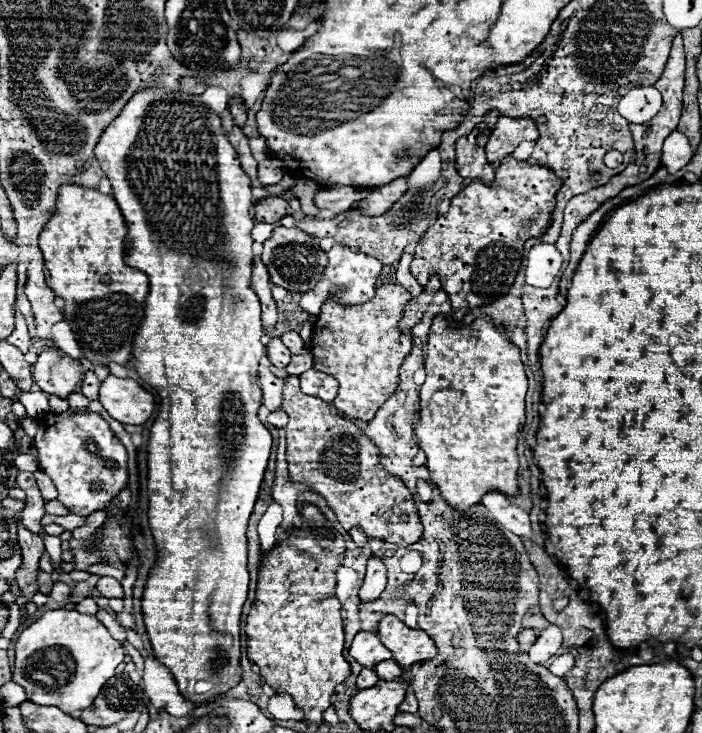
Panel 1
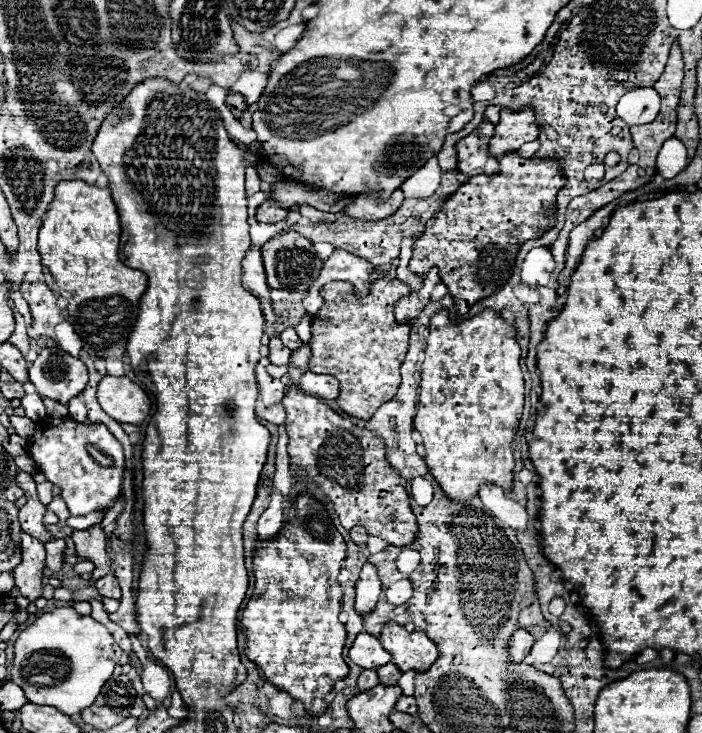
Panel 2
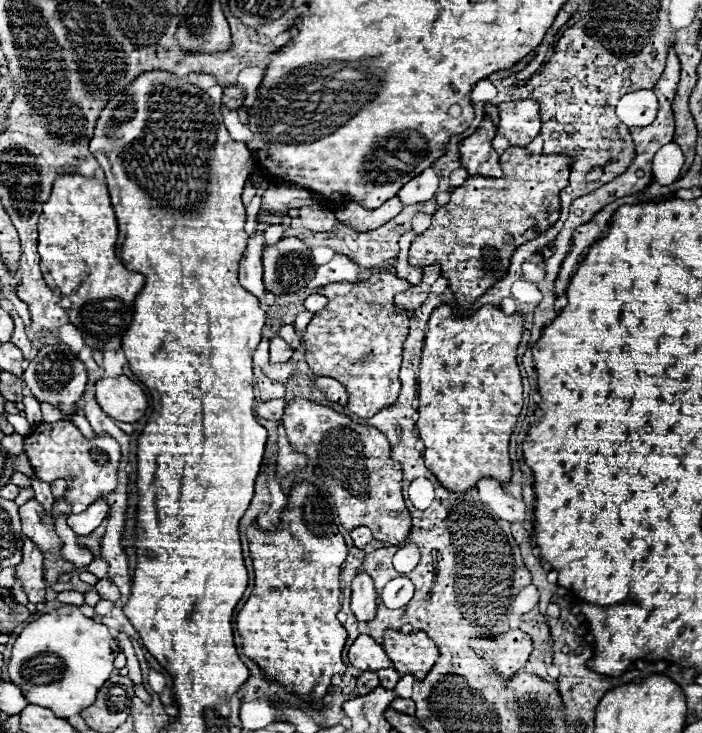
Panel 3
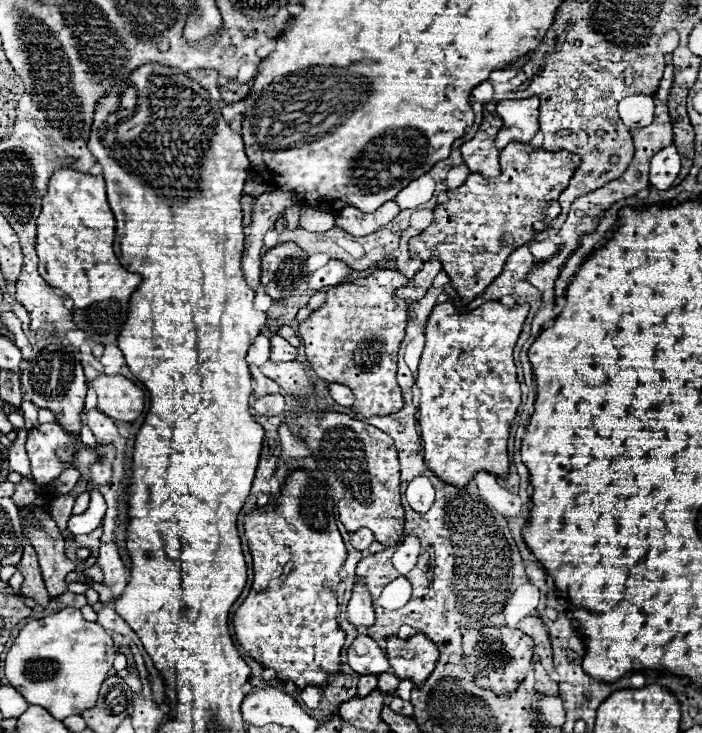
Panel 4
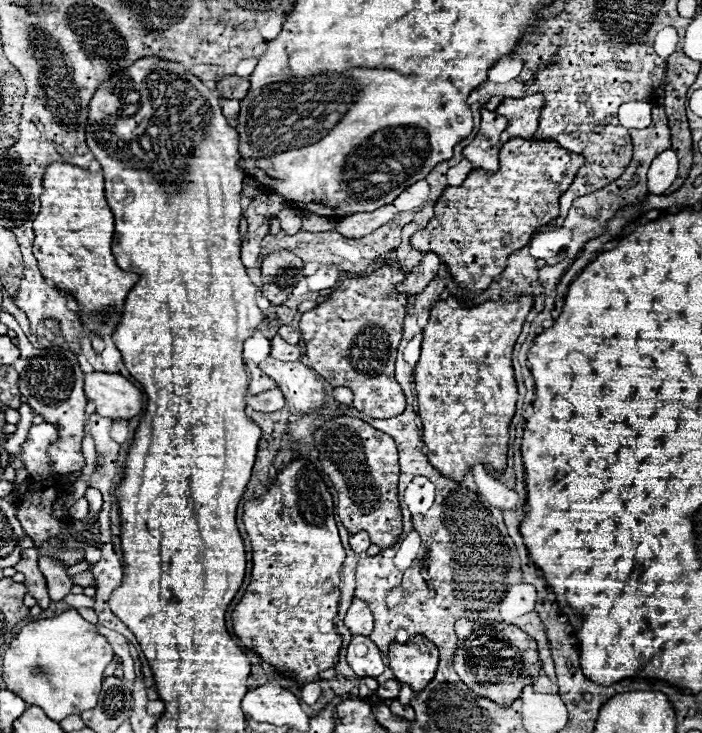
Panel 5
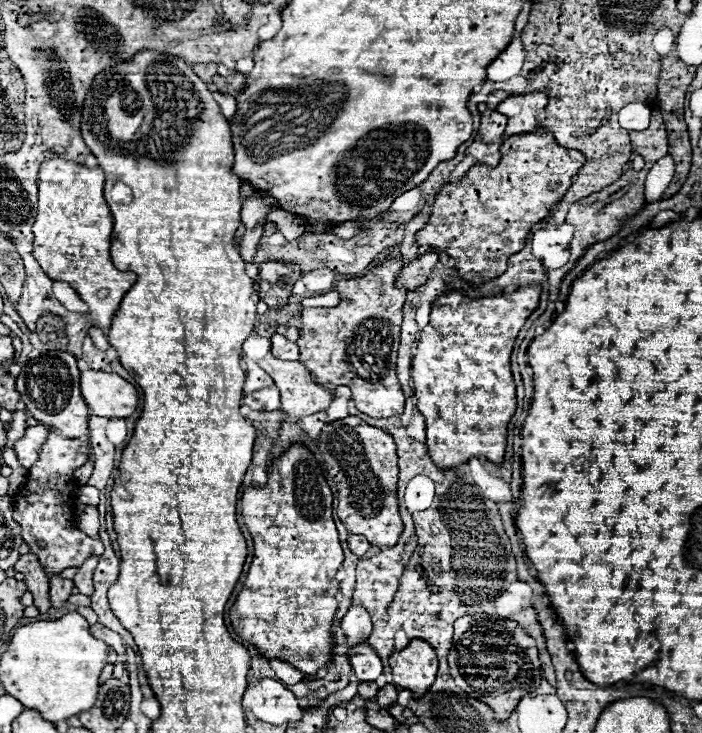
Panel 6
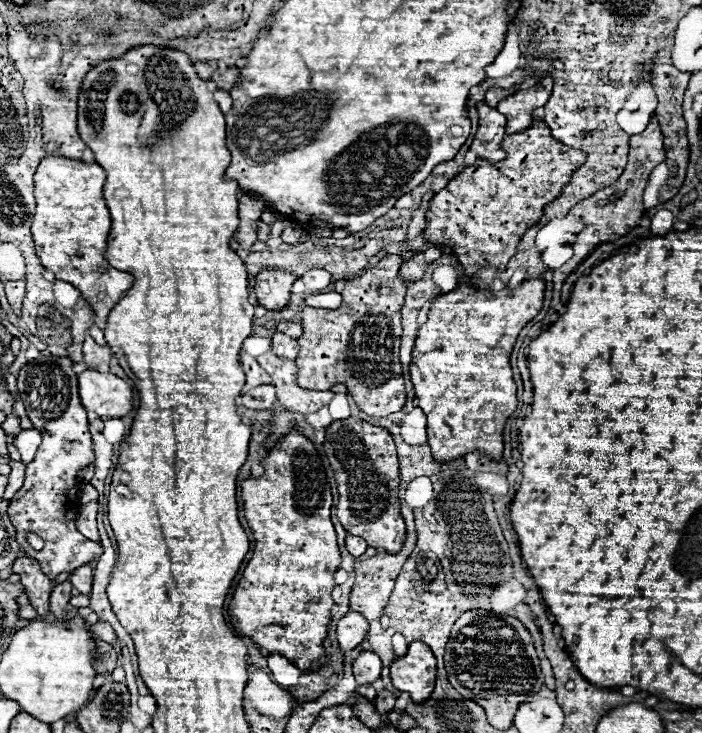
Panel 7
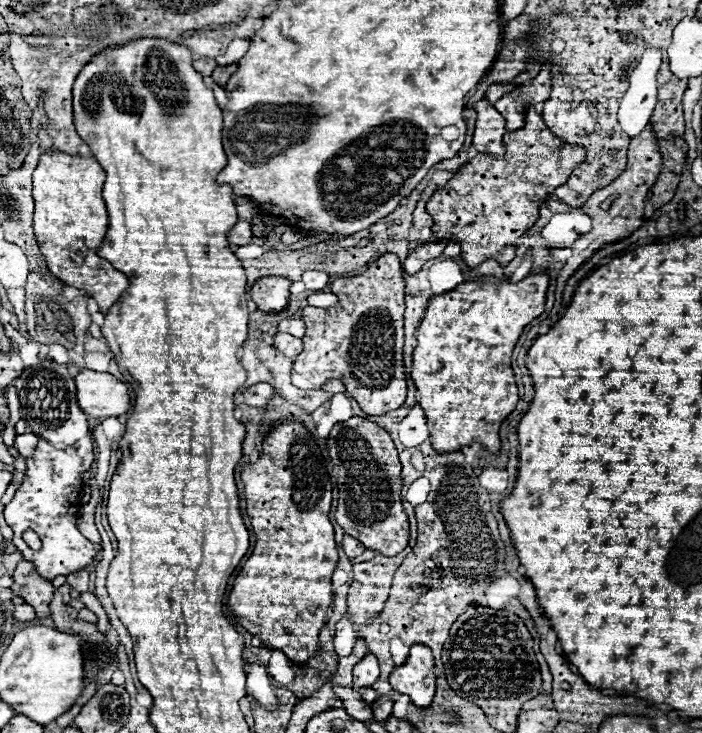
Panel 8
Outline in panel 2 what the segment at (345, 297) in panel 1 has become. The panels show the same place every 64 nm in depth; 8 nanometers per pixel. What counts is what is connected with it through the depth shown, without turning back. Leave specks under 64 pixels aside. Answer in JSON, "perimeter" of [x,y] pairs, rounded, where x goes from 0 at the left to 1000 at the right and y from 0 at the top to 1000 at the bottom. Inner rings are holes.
{"perimeter":[[[479,338],[470,347],[470,352],[462,357],[456,377],[442,394],[453,398],[462,387],[487,382],[487,385],[499,385],[504,390],[504,404],[519,407],[519,404],[524,404],[524,390],[530,385],[527,382],[530,374],[533,374],[533,363],[524,355],[519,355],[513,349],[501,349],[499,344]]]}

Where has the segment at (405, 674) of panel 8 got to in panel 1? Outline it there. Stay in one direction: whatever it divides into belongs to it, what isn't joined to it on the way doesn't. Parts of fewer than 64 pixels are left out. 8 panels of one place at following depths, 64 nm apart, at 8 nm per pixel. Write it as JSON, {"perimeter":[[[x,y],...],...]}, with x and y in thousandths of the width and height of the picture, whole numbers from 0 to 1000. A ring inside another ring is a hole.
{"perimeter":[[[547,838],[541,846],[538,868],[547,881],[558,887],[561,900],[573,911],[584,911],[593,903],[604,903],[621,895],[621,881],[604,859],[587,859],[558,838]]]}

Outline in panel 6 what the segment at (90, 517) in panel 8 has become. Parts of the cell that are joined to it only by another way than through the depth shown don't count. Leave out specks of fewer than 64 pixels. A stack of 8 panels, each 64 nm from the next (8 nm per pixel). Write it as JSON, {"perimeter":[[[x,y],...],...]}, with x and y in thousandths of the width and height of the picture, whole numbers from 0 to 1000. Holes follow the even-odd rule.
{"perimeter":[[[123,690],[123,696],[117,698],[111,709],[111,720],[125,731],[140,734],[140,696],[131,690]]]}

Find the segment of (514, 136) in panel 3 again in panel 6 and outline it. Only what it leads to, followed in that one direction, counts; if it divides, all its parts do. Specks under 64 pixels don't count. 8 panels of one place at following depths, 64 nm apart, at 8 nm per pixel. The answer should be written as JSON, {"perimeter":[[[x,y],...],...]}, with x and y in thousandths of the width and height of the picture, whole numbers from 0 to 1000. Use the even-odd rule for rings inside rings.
{"perimeter":[[[761,126],[761,128],[741,128],[726,131],[718,139],[709,142],[709,153],[724,158],[724,172],[718,177],[715,191],[732,186],[732,183],[752,183],[766,175],[764,153],[772,150],[781,142],[778,126]]]}

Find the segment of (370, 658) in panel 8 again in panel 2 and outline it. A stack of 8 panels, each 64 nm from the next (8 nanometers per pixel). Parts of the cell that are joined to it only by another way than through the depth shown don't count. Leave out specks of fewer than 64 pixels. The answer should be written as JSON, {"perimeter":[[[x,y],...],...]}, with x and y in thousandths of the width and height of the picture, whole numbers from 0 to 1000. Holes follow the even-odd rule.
{"perimeter":[[[510,865],[501,884],[499,884],[499,892],[504,906],[516,909],[519,914],[536,914],[538,909],[547,909],[553,903],[558,903],[558,895],[544,884],[541,873],[530,865]]]}

